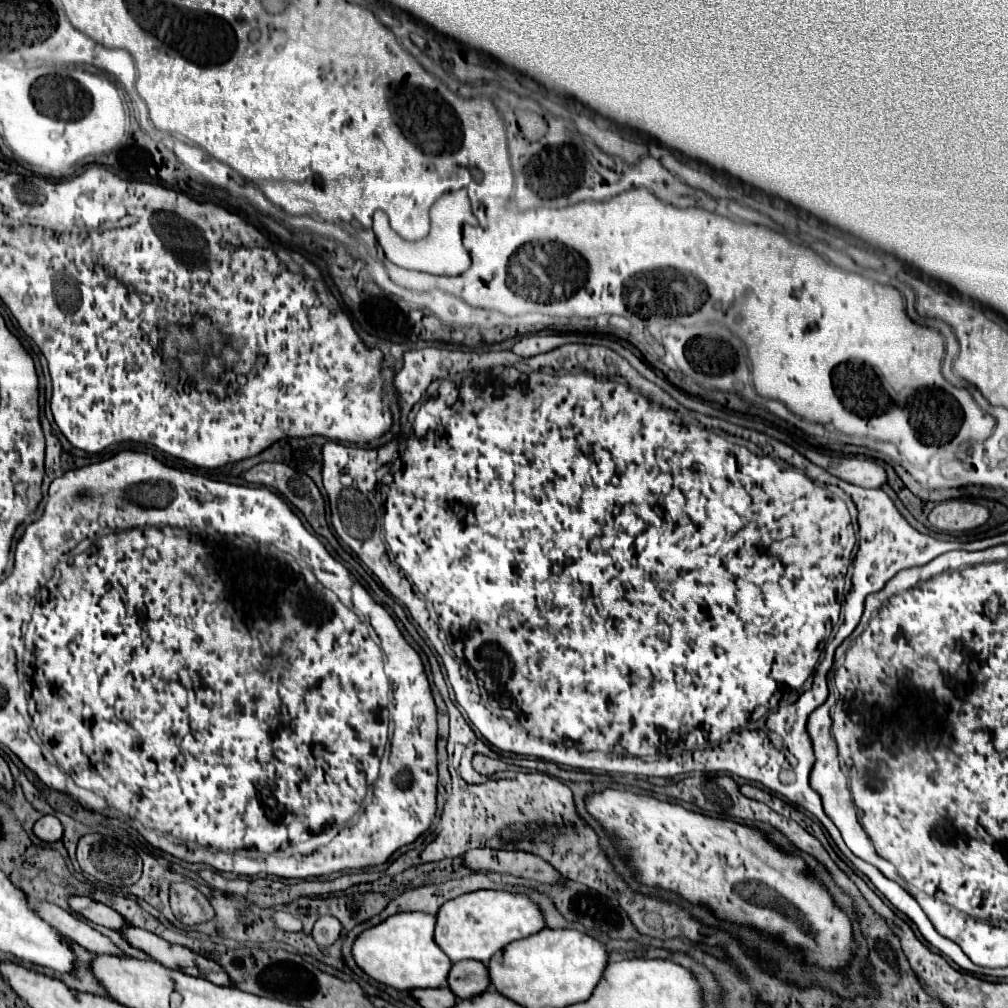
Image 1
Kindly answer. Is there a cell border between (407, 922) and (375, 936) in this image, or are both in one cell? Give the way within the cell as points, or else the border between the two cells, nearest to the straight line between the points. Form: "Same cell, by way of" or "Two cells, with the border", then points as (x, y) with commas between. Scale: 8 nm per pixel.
Same cell, by way of (391, 926)

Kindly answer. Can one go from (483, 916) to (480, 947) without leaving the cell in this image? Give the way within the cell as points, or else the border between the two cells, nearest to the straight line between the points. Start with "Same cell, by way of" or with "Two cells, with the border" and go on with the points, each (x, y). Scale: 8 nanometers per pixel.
Same cell, by way of (481, 928), (479, 942)

